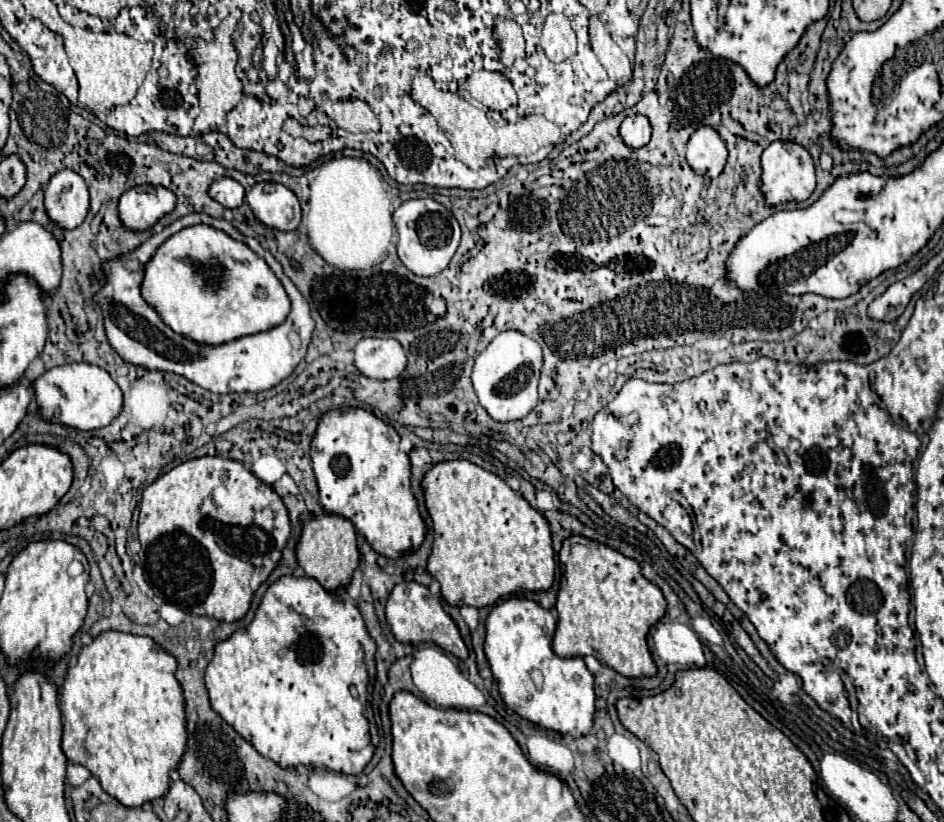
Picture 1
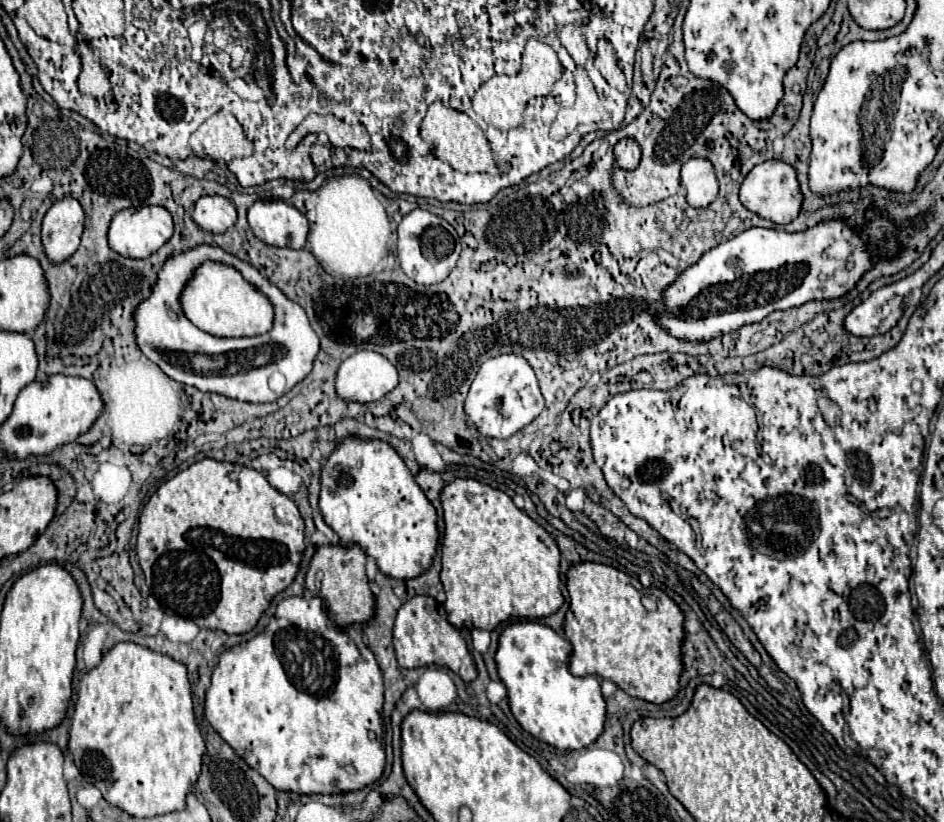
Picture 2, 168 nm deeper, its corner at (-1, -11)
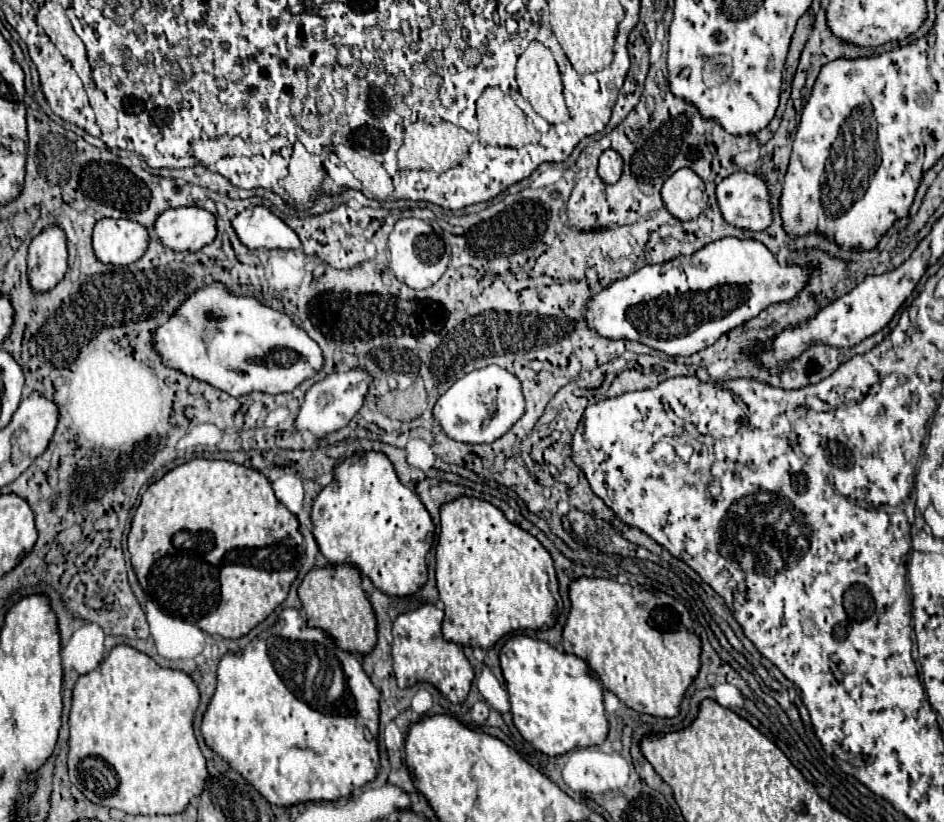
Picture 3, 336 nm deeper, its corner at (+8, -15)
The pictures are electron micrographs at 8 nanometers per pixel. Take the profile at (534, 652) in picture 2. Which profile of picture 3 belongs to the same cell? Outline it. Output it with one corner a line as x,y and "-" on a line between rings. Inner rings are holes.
512,636
500,648
500,668
506,680
506,690
510,696
510,712
514,726
536,750
546,756
560,756
572,748
602,744
608,734
608,720
602,704
602,686
596,676
590,674
584,660
574,654
558,652
548,642
530,636

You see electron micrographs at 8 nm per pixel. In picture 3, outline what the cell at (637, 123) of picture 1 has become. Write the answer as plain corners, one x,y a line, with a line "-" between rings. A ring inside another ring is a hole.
606,150
600,156
600,164
598,164
598,174
606,184
614,184
618,182
618,178
622,176
622,156
616,150

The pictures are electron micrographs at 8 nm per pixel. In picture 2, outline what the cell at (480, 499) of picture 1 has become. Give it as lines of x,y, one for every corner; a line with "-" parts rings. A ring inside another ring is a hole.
457,478
449,486
443,488
441,504
443,504
443,512
445,512
445,536
443,536
443,544
441,544
441,552
443,552
441,582
443,582
445,594
447,594
445,608
447,608
447,616
449,616
451,626
455,626
455,628
481,628
481,630
491,632
503,622
509,622
515,618
529,618
529,620
545,618
561,608
563,594
561,594
561,580
559,580
559,548
557,548
555,540
535,520
531,520
523,510
519,510
505,492
493,490
491,486
481,484
477,480
471,480
471,478

